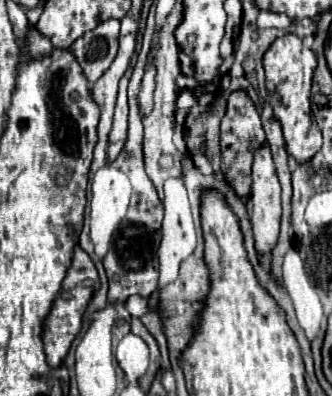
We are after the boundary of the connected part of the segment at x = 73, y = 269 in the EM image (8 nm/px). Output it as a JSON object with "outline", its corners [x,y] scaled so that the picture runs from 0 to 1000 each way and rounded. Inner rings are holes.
{"outline":[[[229,621],[223,626],[223,646],[217,646],[217,662],[211,662],[211,677],[199,687],[199,702],[187,707],[187,727],[151,778],[151,788],[139,793],[133,813],[127,813],[127,864],[133,864],[133,889],[139,889],[139,914],[169,929],[187,919],[217,859],[229,854],[229,843],[241,838],[241,823],[247,823],[247,788],[259,783],[283,732],[295,732],[295,687],[289,687],[289,672],[277,667],[271,646],[241,626]]]}

